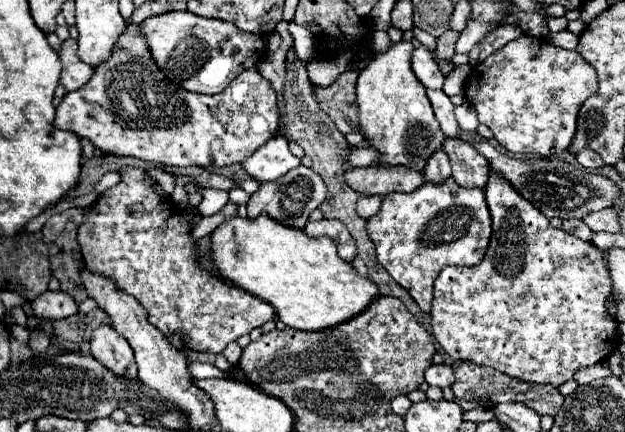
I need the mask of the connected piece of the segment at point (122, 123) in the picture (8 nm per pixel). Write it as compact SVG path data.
M128 24L112 58L94 70L92 80L84 88L68 92L62 98L56 108L54 126L58 130L74 132L78 138L88 138L102 154L132 156L160 166L228 166L242 162L276 134L278 106L274 88L256 68L242 72L240 78L232 80L224 92L214 96L194 94L180 86L172 86L172 82L168 82L162 70L154 64L140 26Z

